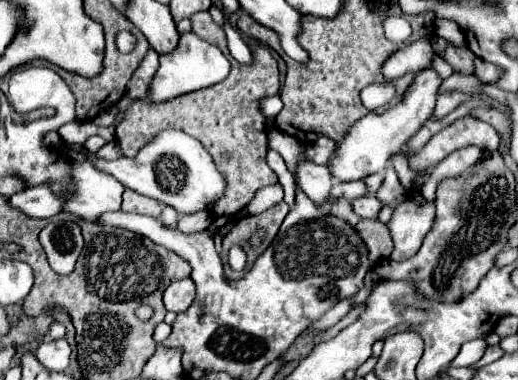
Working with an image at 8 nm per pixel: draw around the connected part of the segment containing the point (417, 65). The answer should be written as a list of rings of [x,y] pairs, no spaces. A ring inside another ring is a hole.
[[[417,40],[397,50],[385,62],[383,76],[385,80],[395,80],[397,76],[403,76],[407,72],[419,72],[421,68],[427,68],[431,60],[433,60],[433,50],[431,50],[429,40]]]

